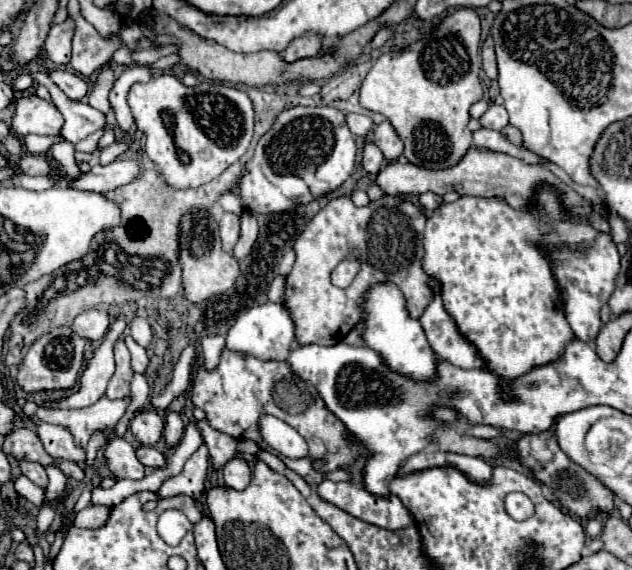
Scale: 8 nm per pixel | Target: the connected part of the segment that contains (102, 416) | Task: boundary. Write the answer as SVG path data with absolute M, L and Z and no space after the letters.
M104 396L96 404L82 408L82 410L44 410L44 408L38 408L36 416L44 422L66 426L72 432L75 444L80 448L86 448L90 436L96 430L114 426L126 414L130 400L132 400L130 396L120 398L120 400L108 400Z

